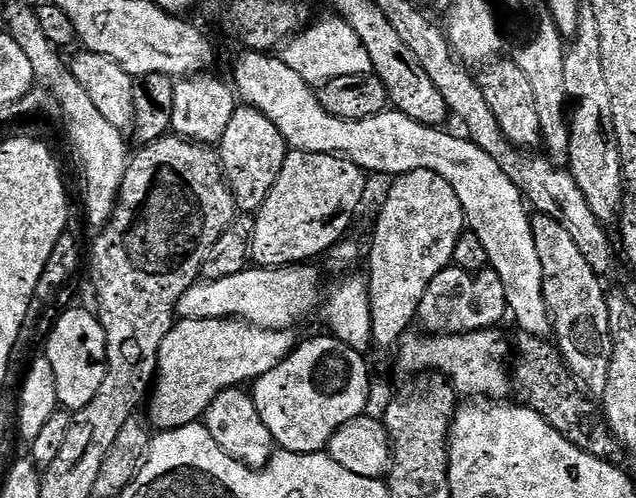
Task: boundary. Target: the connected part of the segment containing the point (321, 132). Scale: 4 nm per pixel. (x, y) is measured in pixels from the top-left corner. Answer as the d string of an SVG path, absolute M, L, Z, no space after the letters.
M246 50L241 54L245 55L238 57L237 68L231 77L240 102L244 106L259 109L259 113L263 113L263 117L267 117L267 121L271 121L271 125L275 125L275 129L283 133L286 144L292 150L344 156L366 173L398 176L419 169L439 173L439 177L443 177L443 181L447 181L447 185L455 189L455 197L459 197L459 205L463 205L468 230L473 231L479 241L483 241L483 249L487 249L489 267L499 273L503 287L507 289L511 319L521 326L520 330L526 335L545 337L550 334L551 316L543 295L543 264L539 261L539 249L535 249L533 221L527 200L521 194L521 189L511 181L511 177L507 177L507 173L503 173L503 169L499 169L499 165L495 165L495 161L491 161L491 157L487 157L487 153L483 153L479 145L460 134L448 135L441 127L428 127L427 124L415 121L396 109L380 111L375 117L340 119L323 109L320 94L307 80L299 77L299 73L295 73L295 69L291 69L291 65L287 65L284 58L277 56L276 59L276 54L264 51Z

